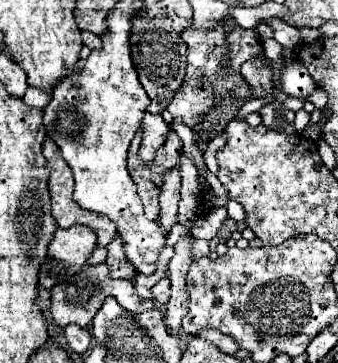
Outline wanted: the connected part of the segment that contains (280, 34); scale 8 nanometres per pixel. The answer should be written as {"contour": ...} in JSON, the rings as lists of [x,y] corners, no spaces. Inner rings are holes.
{"contour":[[[271,18],[271,20],[267,20],[273,28],[275,28],[275,40],[283,46],[283,48],[289,48],[289,50],[295,50],[297,46],[301,46],[301,36],[299,36],[299,28],[295,28],[295,26],[289,26],[289,24],[285,24],[283,20],[275,20],[275,18]]]}

